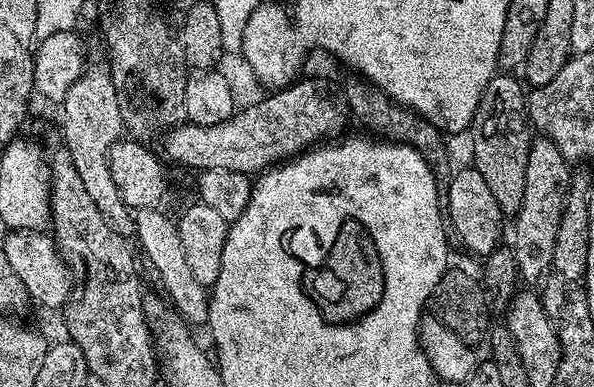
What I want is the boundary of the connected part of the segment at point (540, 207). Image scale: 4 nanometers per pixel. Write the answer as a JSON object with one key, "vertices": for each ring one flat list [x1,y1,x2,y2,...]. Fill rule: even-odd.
{"vertices":[[539,135,529,147,529,159,525,163,525,199,521,199,521,211,513,218,515,225,515,267,520,278,538,282,544,276,553,259,553,246,557,243,557,227,561,227,561,215,565,207,567,191,571,187,572,166,563,160,561,151,548,137]]}

